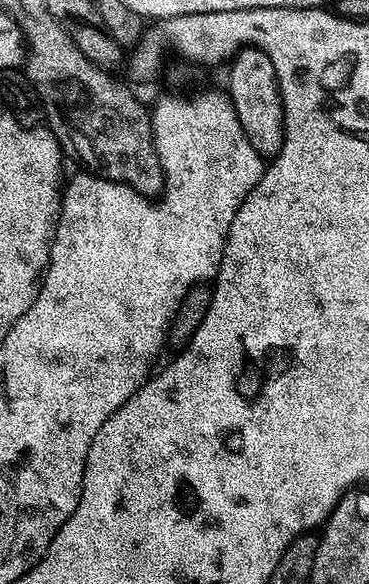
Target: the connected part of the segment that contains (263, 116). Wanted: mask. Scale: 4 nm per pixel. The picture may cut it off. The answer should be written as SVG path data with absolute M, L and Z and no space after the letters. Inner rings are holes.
M246 45L233 56L230 65L228 98L230 104L236 109L236 117L244 129L248 141L252 141L252 149L256 149L256 153L260 153L264 157L278 155L284 145L284 109L282 108L282 94L278 88L276 69L272 65L272 61L259 47Z

